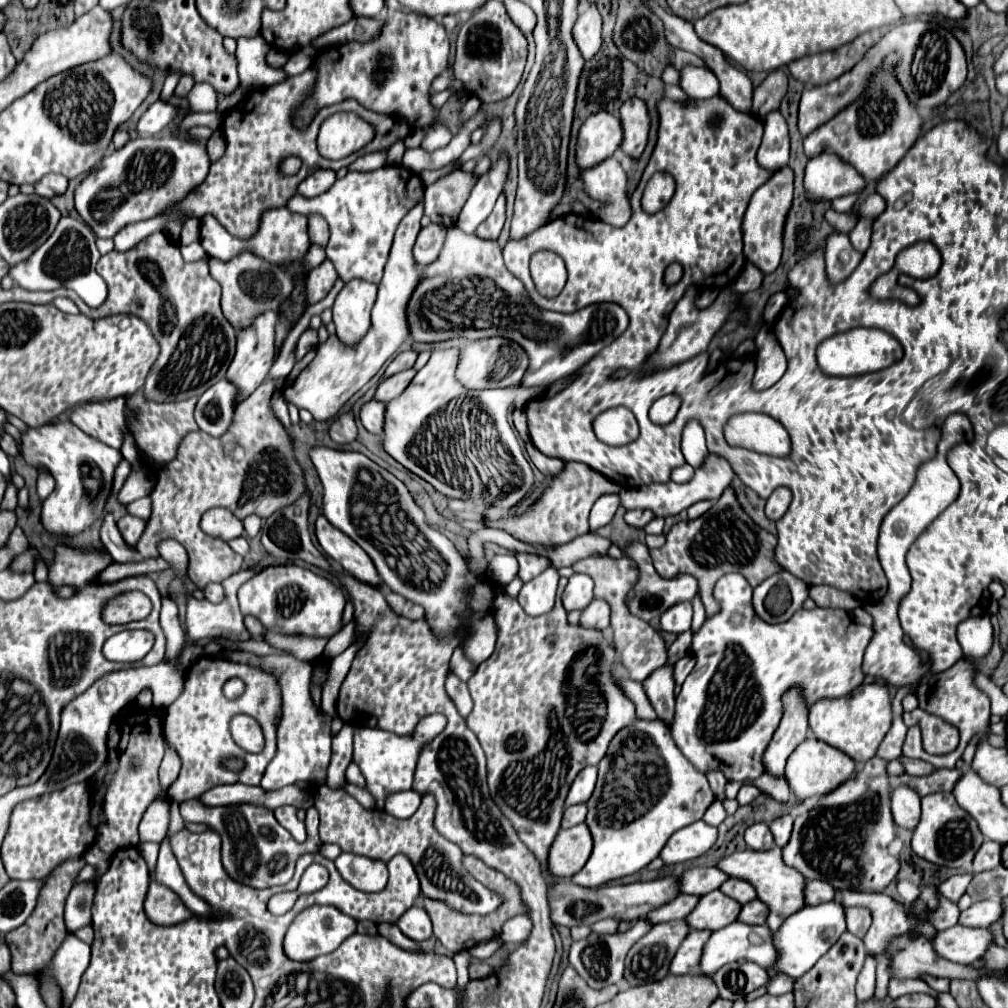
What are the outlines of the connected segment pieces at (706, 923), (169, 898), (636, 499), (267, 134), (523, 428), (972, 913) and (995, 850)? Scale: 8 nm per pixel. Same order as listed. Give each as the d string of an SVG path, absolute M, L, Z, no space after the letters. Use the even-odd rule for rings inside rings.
M711 891L707 895L699 897L697 907L685 917L685 923L689 923L691 929L709 929L717 931L737 919L741 911L741 905L721 891Z
M151 881L145 899L145 913L157 925L177 925L193 917L193 913L183 905L183 901L163 885Z
M709 455L703 463L701 469L695 471L693 479L689 483L677 485L673 481L667 483L651 483L638 488L624 487L621 489L619 496L621 505L625 509L635 509L635 507L643 507L653 511L657 517L671 517L671 515L679 515L681 511L689 509L693 503L703 501L703 499L719 499L721 493L729 487L731 479L729 479L729 463L717 455Z
M307 69L301 75L275 83L273 87L249 91L223 117L223 135L227 141L225 155L217 163L211 165L207 179L199 187L195 187L191 191L191 195L187 195L181 203L177 203L177 207L169 207L169 211L163 211L161 215L171 217L173 213L179 213L179 211L183 211L185 219L189 219L189 217L201 219L205 215L213 215L217 221L223 223L223 227L227 231L231 231L231 235L251 237L259 227L261 213L271 207L283 207L287 203L287 199L297 193L295 187L307 175L311 175L315 169L339 171L341 167L351 165L357 157L361 157L365 153L373 153L373 151L385 151L395 143L395 137L391 135L391 115L377 115L375 111L361 107L361 103L357 103L353 99L347 99L337 105L321 109L305 131L297 131L291 123L291 113L293 113L293 107L297 107L305 99L305 95L313 89L313 81L315 81L315 71ZM339 111L353 111L353 113L361 115L365 121L371 121L377 129L377 135L369 145L365 145L357 153L353 153L345 159L339 159L339 161L331 161L331 159L321 157L317 151L317 127L329 115L339 113ZM287 157L299 157L303 161L297 175L287 177L287 175L279 173L279 163Z
M513 411L513 423L515 423L521 439L525 443L529 443L531 439L529 439L529 431L527 431L527 417L525 417L525 413L523 411Z
M987 899L973 903L967 911L959 915L959 923L967 927L989 927L995 921L1001 921L1001 899Z
M985 841L981 845L981 849L977 851L975 855L975 861L973 861L973 873L981 873L981 871L989 871L993 867L997 867L1001 863L1001 843L995 843L995 841Z

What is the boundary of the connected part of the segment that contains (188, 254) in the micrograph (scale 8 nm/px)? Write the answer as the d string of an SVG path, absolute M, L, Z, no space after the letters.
M191 243L187 247L181 247L181 253L183 253L185 261L197 261L197 259L205 257L205 249L199 243Z

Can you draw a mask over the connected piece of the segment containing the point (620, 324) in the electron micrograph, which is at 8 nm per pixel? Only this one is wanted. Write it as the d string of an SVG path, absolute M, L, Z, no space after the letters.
M455 171L425 189L425 215L429 215L433 223L443 223L447 227L447 239L435 263L425 267L421 283L409 299L409 333L413 341L419 343L435 343L455 337L475 341L493 335L513 339L529 355L529 367L521 385L547 387L553 381L575 373L603 347L613 343L627 329L629 317L617 303L589 305L571 315L537 309L519 279L505 269L497 241L485 241L455 227L473 183L475 177L471 173Z

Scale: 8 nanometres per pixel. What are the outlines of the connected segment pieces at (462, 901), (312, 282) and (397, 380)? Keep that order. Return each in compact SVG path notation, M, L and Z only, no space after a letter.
M321 785L315 795L315 809L319 811L321 817L319 825L321 843L337 843L343 851L357 853L383 863L387 863L397 853L405 853L421 879L423 897L441 899L443 903L449 903L449 907L465 911L467 915L471 913L487 915L495 911L501 905L501 896L487 889L477 879L473 879L469 871L465 871L461 863L463 851L433 827L435 807L437 803L433 795L425 795L421 799L421 807L417 809L417 813L401 821L385 813L383 809L365 809L361 803L357 803L357 799L353 799L343 789L331 789L327 785Z
M325 259L319 267L311 269L305 277L305 309L325 299L335 281L337 281L337 271L333 263L329 263L329 259Z
M407 369L407 371L401 371L393 377L387 377L379 383L377 391L375 391L375 399L381 401L381 403L389 403L391 399L395 399L397 395L401 395L405 391L405 387L411 383L411 379L415 377L415 369Z

